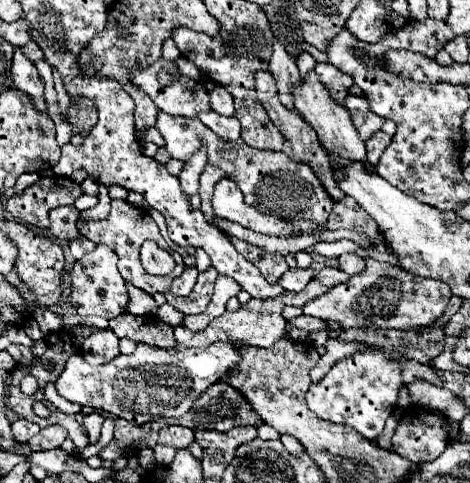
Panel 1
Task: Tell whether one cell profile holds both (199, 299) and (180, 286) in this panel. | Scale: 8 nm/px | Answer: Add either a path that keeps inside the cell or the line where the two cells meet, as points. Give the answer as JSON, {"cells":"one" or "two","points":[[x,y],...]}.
{"cells":"two","points":[[170,291],[171,293],[173,293],[173,295],[187,297],[187,295],[190,295],[193,292],[193,289],[197,284],[200,272]]}

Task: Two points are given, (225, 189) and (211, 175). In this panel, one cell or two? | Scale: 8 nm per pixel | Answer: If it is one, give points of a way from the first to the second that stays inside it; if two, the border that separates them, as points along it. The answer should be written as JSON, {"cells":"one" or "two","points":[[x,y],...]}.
{"cells":"two","points":[[216,216],[215,212],[213,211],[213,206],[211,205],[214,186],[223,177],[226,176]]}

